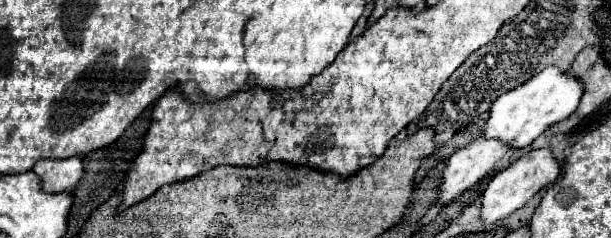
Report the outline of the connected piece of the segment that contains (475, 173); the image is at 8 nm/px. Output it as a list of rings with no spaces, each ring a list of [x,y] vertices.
[[[477,137],[467,147],[457,149],[445,167],[439,203],[451,203],[459,193],[471,189],[479,179],[483,179],[489,171],[495,169],[495,163],[511,151],[509,145],[497,139]]]

